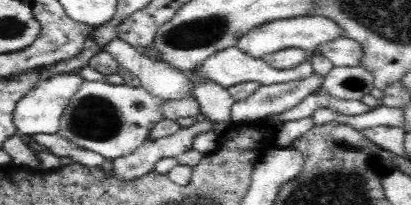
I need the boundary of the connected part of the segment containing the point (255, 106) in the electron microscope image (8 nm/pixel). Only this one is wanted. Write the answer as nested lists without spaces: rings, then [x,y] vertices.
[[[313,71],[311,76],[290,83],[253,86],[247,98],[231,105],[231,122],[258,121],[291,110],[305,96],[313,94],[322,86],[323,80],[323,76]]]

